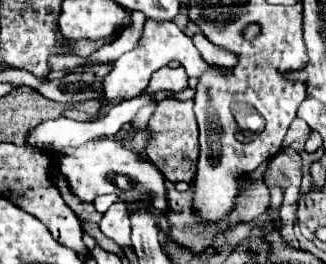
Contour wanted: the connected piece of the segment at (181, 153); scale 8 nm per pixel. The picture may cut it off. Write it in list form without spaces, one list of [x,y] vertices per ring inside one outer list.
[[[161,100],[155,114],[149,120],[149,128],[153,130],[153,142],[149,144],[149,160],[163,172],[163,176],[169,182],[191,182],[197,170],[199,154],[199,132],[193,114],[193,102]]]

